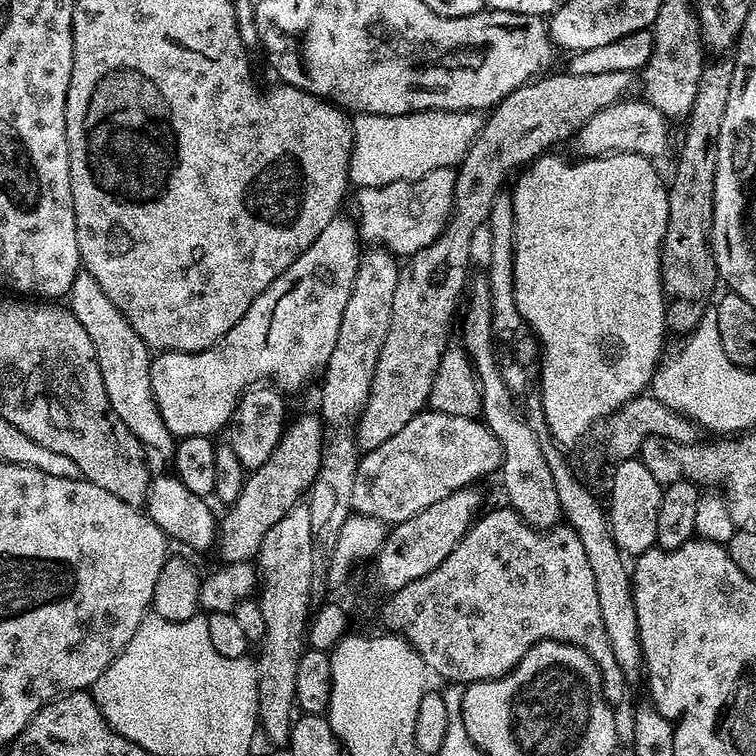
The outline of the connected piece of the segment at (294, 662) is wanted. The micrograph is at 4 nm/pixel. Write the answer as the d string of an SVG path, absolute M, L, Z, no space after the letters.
M301 502L294 505L291 510L270 530L266 530L266 536L262 538L262 544L258 553L258 603L265 622L264 637L258 644L260 656L255 657L256 677L258 678L258 728L272 744L287 745L292 733L292 721L294 709L297 707L295 694L295 675L298 673L299 658L306 649L306 629L310 621L310 609L308 604L312 599L312 535L310 534L310 510L307 503Z

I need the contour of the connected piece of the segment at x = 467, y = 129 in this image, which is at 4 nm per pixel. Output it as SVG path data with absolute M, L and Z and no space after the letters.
M412 112L409 116L357 115L351 121L349 181L357 189L377 188L399 180L417 180L430 170L455 169L484 125L480 112Z

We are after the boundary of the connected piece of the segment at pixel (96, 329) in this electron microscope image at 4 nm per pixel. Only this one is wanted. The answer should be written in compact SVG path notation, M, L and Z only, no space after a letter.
M83 270L76 273L66 297L67 307L71 308L74 318L82 322L82 330L90 334L90 342L94 342L94 354L98 362L98 370L102 374L102 386L106 386L106 398L126 422L130 434L138 438L149 453L157 452L164 458L171 457L174 447L174 437L170 430L166 430L166 422L162 422L162 414L156 405L156 399L152 394L150 382L150 349L138 334L134 334L134 328L124 317L124 314L102 294L102 286L94 282L90 273Z

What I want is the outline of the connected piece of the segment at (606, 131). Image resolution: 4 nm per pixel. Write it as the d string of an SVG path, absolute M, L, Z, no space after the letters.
M625 98L600 110L572 137L571 147L576 147L575 155L580 158L599 158L617 152L629 152L639 156L657 158L668 148L668 127L670 121L657 108L650 106L643 98Z

